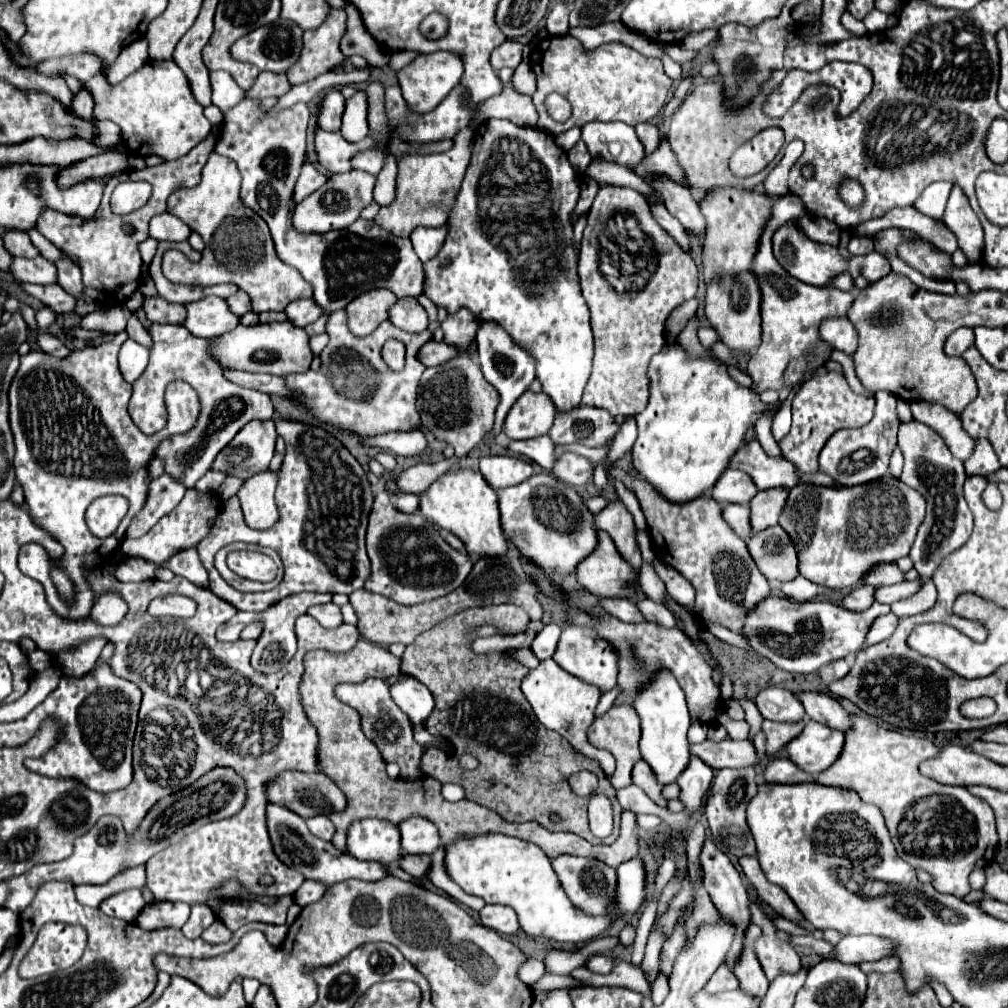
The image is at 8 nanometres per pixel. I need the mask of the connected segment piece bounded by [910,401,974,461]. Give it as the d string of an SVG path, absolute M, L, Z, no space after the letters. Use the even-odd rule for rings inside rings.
M912 401L910 409L916 421L932 427L946 441L948 449L956 459L964 461L970 455L974 443L972 443L972 437L964 433L958 413L950 409L946 411L946 407L938 403L924 403L924 401Z

